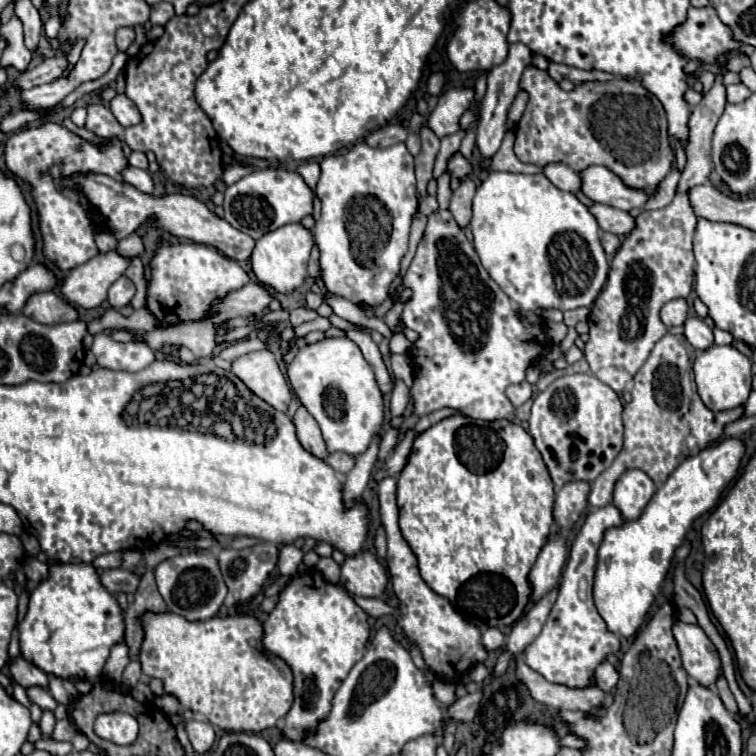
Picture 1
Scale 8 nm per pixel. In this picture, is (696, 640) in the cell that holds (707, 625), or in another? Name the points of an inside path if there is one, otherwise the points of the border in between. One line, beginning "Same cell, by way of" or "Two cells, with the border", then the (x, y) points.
Two cells, with the border (698, 624), (717, 648), (722, 661), (724, 675)

